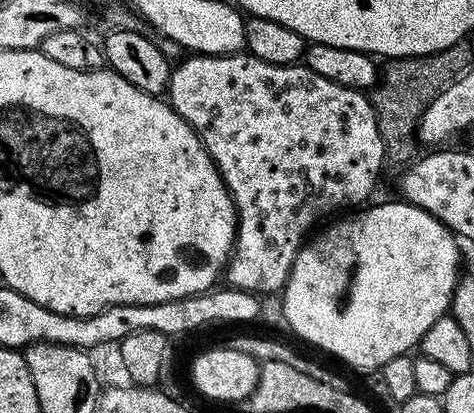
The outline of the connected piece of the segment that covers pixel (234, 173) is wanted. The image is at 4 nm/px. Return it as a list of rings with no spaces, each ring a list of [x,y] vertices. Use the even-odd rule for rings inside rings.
[[[247,52],[235,54],[222,54],[219,56],[188,56],[185,62],[180,62],[171,67],[166,89],[166,101],[172,107],[173,112],[186,122],[200,137],[201,144],[212,158],[212,163],[218,168],[226,188],[230,192],[232,202],[236,205],[236,245],[232,247],[226,267],[226,282],[233,290],[246,290],[250,294],[265,296],[283,291],[288,277],[292,271],[294,260],[298,256],[300,247],[313,233],[312,226],[319,227],[327,214],[340,210],[343,206],[356,206],[367,203],[376,181],[380,178],[380,170],[384,165],[384,144],[379,135],[378,120],[375,116],[375,108],[372,107],[371,97],[365,91],[346,88],[334,80],[326,80],[318,76],[308,66],[297,64],[295,66],[279,66],[278,64],[266,64],[266,60],[258,60],[258,56]]]

